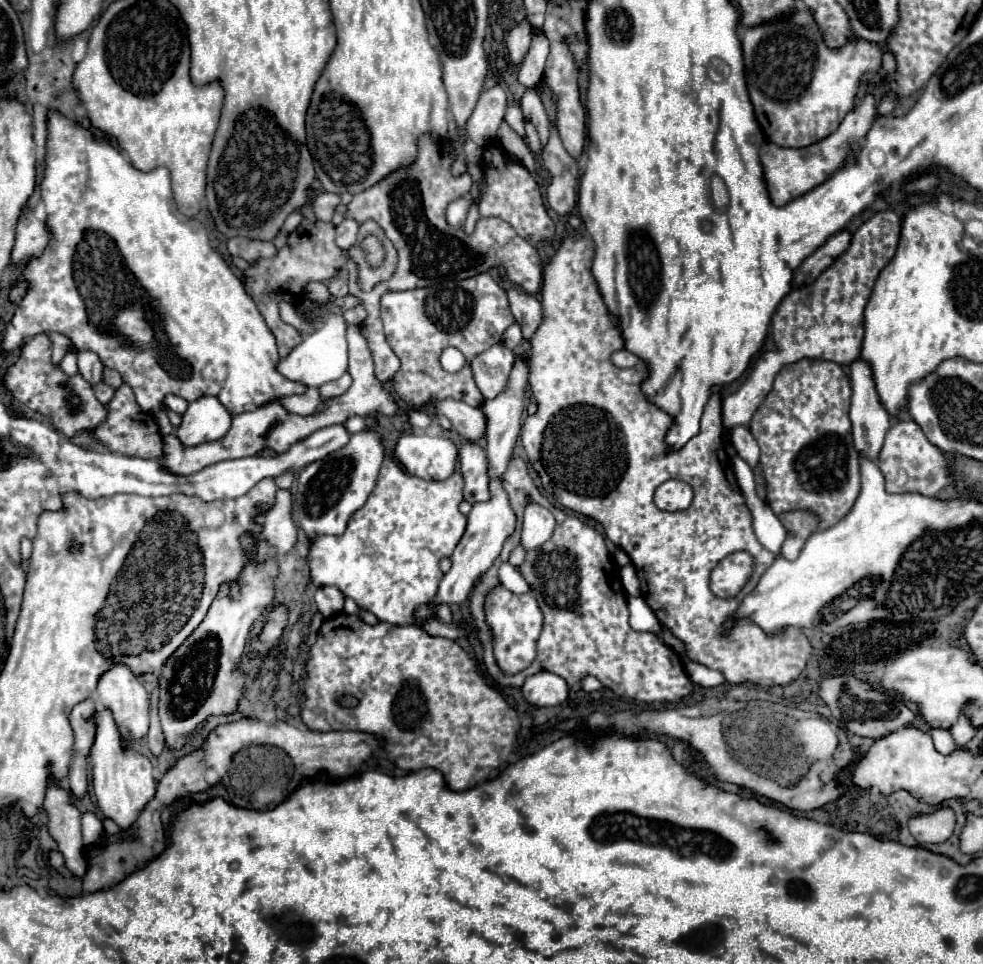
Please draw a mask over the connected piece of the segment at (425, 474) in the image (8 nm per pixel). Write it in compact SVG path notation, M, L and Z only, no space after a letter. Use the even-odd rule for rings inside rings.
M404 433L396 447L394 459L410 473L426 481L442 481L454 473L458 449L450 439Z

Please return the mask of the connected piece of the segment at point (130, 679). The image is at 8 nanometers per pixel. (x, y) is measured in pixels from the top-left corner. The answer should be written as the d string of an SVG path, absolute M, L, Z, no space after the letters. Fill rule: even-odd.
M114 665L114 669L110 669L110 673L104 673L100 677L98 683L98 701L102 707L106 707L108 711L112 711L112 717L120 729L120 737L122 741L140 741L142 737L146 737L148 733L148 717L150 717L150 701L148 701L148 693L144 689L144 685L130 673L130 669L126 669L126 665Z

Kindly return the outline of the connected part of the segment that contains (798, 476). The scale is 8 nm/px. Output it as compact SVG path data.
M800 359L796 363L788 363L782 367L782 371L776 375L776 381L774 381L774 389L766 395L764 403L758 407L758 411L754 413L752 421L750 421L750 431L760 447L760 465L764 469L764 479L766 479L766 501L768 505L772 507L772 511L776 515L780 515L782 511L790 511L790 509L810 509L814 511L818 517L820 517L820 529L828 529L832 525L836 525L854 505L858 493L860 493L860 457L858 457L858 451L852 443L852 423L850 423L850 417L848 417L848 409L850 409L850 395L852 395L852 389L850 389L850 379L848 375L842 371L842 367L838 363L832 363L832 361L820 361L820 359Z

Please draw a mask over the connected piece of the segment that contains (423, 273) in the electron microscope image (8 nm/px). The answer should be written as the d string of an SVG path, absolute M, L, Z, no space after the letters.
M430 133L418 137L418 155L416 161L402 169L392 171L382 181L372 185L370 189L356 193L352 203L348 205L346 217L356 219L358 223L374 219L384 227L390 241L398 249L398 269L394 271L390 281L382 281L374 285L372 291L364 293L356 285L356 265L346 263L348 269L348 287L350 295L354 295L368 311L366 321L362 323L362 333L366 333L366 341L374 355L376 377L384 383L392 379L398 371L398 357L386 343L382 321L380 321L380 295L388 291L406 291L416 287L428 287L440 283L442 279L468 279L478 273L492 271L502 267L510 283L520 285L526 293L538 293L542 285L542 261L534 245L522 239L510 223L500 217L480 217L472 235L466 235L464 229L454 229L446 223L446 207L464 197L470 191L472 177L470 173L452 175L450 167L454 163L452 143L446 139L432 139Z

